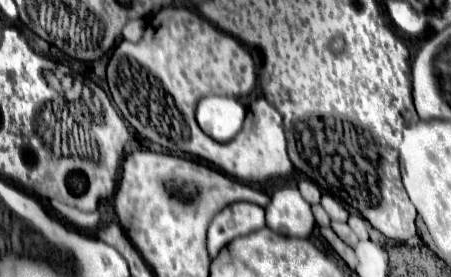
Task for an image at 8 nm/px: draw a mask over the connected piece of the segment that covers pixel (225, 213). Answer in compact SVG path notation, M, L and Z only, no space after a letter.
M234 202L220 210L208 228L208 252L214 258L230 240L264 228L264 210L250 202Z

